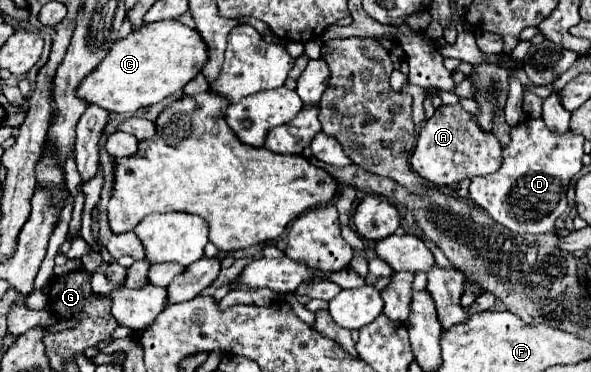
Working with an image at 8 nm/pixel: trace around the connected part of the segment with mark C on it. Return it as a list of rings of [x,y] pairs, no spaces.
[[[164,19],[142,25],[126,39],[114,43],[110,53],[78,87],[78,95],[88,103],[100,105],[110,113],[134,113],[142,107],[160,103],[164,97],[182,91],[208,63],[208,45],[196,29],[178,19]]]

